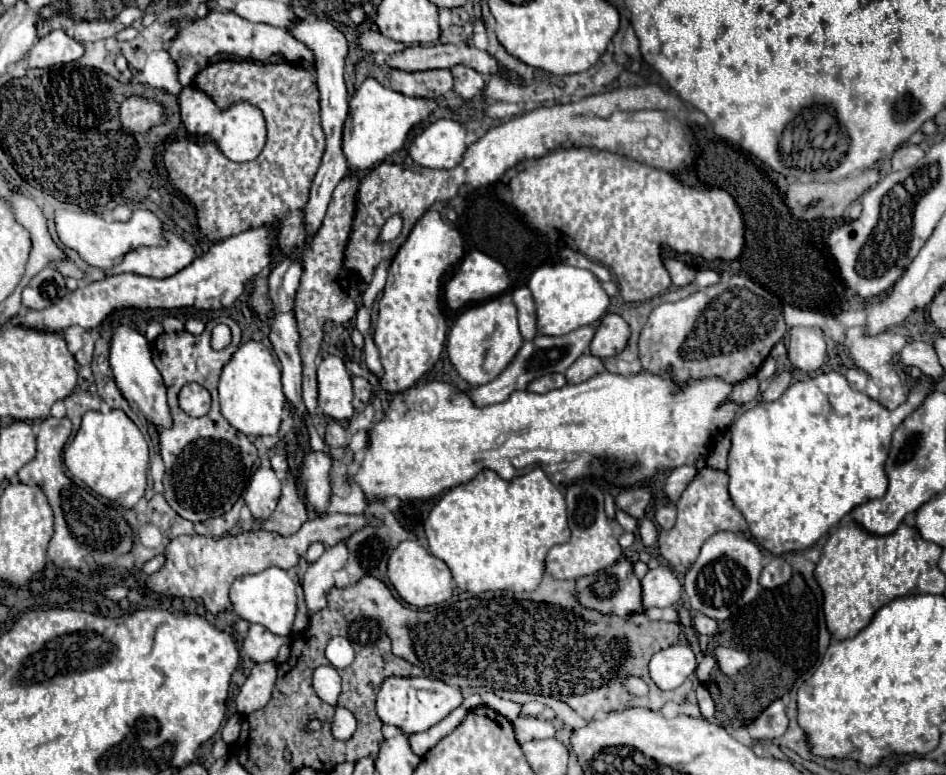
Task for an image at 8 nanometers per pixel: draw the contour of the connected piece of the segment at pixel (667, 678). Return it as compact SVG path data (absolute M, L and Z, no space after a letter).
M671 645L661 649L649 661L651 679L659 689L677 689L695 669L697 661L687 645Z

